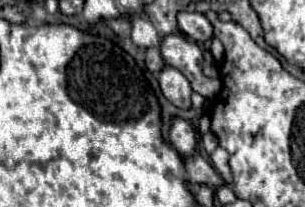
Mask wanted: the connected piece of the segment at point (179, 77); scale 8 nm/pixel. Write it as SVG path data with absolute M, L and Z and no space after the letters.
M164 67L164 69L160 71L158 81L160 81L160 89L162 89L164 97L166 97L170 103L174 103L174 105L180 107L180 109L190 109L190 105L192 105L192 103L190 103L190 93L192 93L192 89L190 89L188 79L186 79L178 69L174 69L174 67Z

